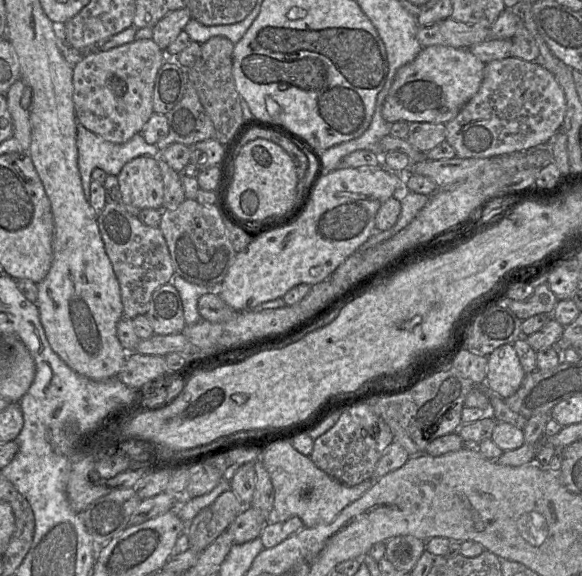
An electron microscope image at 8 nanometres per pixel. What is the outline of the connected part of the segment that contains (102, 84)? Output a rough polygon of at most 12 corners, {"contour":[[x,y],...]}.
{"contour":[[152,39],[73,65],[77,122],[122,144],[154,113]]}

